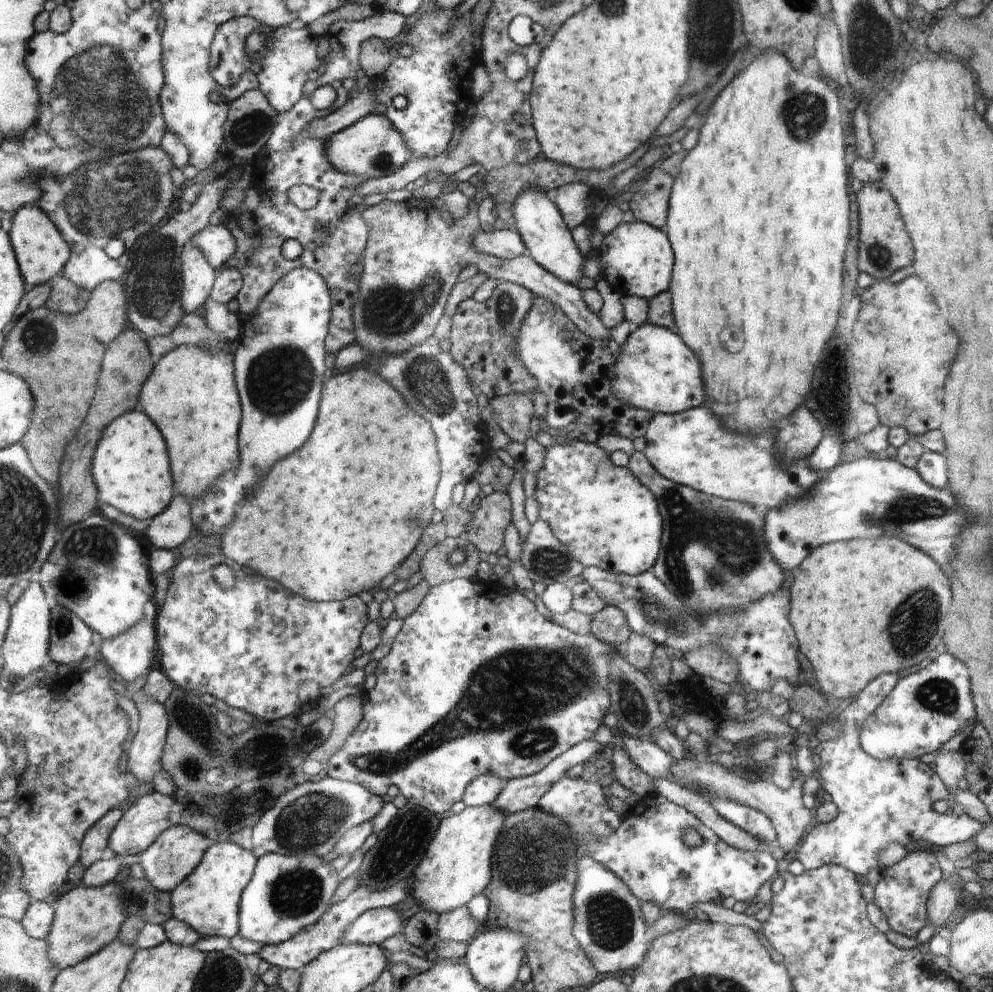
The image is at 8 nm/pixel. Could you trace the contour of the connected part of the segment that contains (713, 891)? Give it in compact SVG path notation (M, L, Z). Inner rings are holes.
M656 792L631 806L612 836L592 838L586 852L621 878L638 901L648 900L663 911L684 916L695 902L721 902L728 896L740 902L754 901L760 887L778 877L777 862L771 853L728 846L694 814ZM686 828L694 828L704 844L684 844ZM682 874L686 874L685 881L681 881Z

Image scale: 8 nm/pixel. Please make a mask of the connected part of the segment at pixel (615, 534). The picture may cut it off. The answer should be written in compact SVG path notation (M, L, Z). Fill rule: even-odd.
M574 439L570 440L568 444L556 444L547 448L546 452L547 462L542 466L542 470L536 474L536 492L534 498L538 501L538 510L540 510L540 518L550 526L553 530L554 536L558 538L573 554L573 558L580 561L584 567L600 568L607 572L623 573L628 576L637 576L649 571L653 567L658 554L660 553L660 544L662 537L662 518L658 511L656 500L653 493L638 478L634 476L632 470L627 467L615 466L612 463L610 454L606 453L597 443L592 444L590 442L582 442L582 440Z

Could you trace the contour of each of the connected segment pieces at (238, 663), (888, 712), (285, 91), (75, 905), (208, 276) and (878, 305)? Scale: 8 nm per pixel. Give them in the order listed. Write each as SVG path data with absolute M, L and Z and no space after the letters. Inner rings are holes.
M222 553L180 560L171 571L169 582L164 603L154 612L158 646L162 650L162 672L171 682L176 682L176 686L202 694L208 692L261 722L274 722L286 716L299 718L303 713L319 709L334 682L354 669L366 624L371 622L368 604L362 596L328 603L306 600L286 590L276 580L250 574ZM218 566L228 566L232 570L232 588L222 588L216 582L214 570Z
M940 654L936 662L898 680L884 702L864 720L860 748L876 759L920 759L939 750L968 724L976 724L968 668L954 656Z
M286 26L267 31L267 35L274 36L270 38L270 50L264 57L252 61L252 72L260 82L259 89L277 113L293 108L304 98L306 82L314 80L314 72L326 69L328 57L326 52L322 52L322 36L314 36L312 30L308 26L301 30L292 30Z
M120 878L100 887L76 886L54 903L54 921L45 940L49 945L49 958L59 972L82 963L119 937L120 928L127 918L119 881Z
M190 241L181 252L180 273L182 284L181 306L184 314L194 313L196 308L206 304L214 283L214 268L198 248Z
M908 276L897 284L878 281L859 298L861 306L851 331L850 352L861 399L874 406L881 425L902 427L910 437L921 437L930 430L942 432L946 380L954 372L956 336L938 316L938 306L928 288L918 276Z

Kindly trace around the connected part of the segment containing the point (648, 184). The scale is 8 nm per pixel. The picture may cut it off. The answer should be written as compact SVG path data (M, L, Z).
M661 166L650 168L645 177L645 182L639 186L630 200L630 210L634 213L636 221L665 230L668 198L674 178L666 174Z

